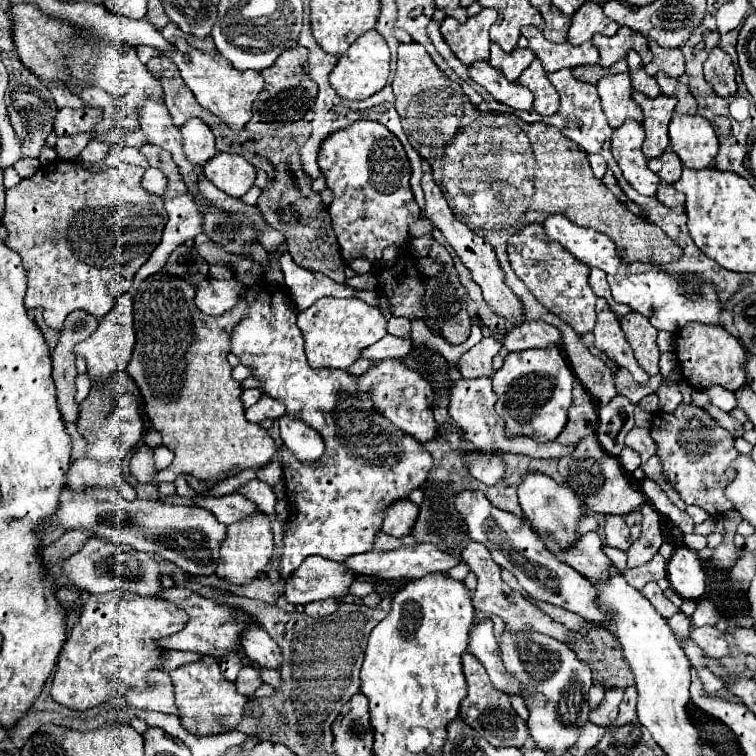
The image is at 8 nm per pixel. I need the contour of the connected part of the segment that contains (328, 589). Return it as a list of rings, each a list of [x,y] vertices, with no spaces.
[[[307,557],[303,561],[303,565],[299,569],[295,569],[295,573],[291,573],[291,577],[287,577],[283,597],[293,605],[305,605],[311,601],[327,599],[327,597],[343,597],[353,579],[355,579],[355,575],[343,563],[327,561],[325,557]]]

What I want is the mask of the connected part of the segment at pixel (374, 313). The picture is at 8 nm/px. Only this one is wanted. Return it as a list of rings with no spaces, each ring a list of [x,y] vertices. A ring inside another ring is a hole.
[[[321,297],[305,311],[299,311],[297,325],[305,339],[305,355],[311,367],[329,367],[329,369],[347,369],[357,357],[359,351],[377,343],[385,337],[387,319],[379,311],[357,297],[353,299],[337,299],[337,297]]]

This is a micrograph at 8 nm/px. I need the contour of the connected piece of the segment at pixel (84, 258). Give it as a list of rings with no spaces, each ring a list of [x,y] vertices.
[[[51,161],[39,167],[33,177],[21,179],[19,185],[7,189],[3,227],[7,229],[5,243],[21,255],[27,271],[27,295],[25,307],[43,309],[45,323],[51,329],[61,329],[67,313],[85,309],[101,319],[117,301],[119,295],[131,289],[131,281],[139,267],[153,253],[161,241],[163,227],[167,223],[167,211],[163,199],[141,187],[145,169],[121,163],[107,171],[85,171],[71,161]]]

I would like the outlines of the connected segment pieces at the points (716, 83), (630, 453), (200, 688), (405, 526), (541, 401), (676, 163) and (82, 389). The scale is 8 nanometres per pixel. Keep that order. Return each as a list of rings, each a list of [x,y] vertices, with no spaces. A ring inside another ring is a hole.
[[[719,47],[713,49],[709,59],[705,61],[705,81],[719,97],[733,97],[737,91],[733,61]]]
[[[625,447],[625,449],[619,453],[619,459],[621,459],[621,465],[625,467],[625,471],[629,471],[629,473],[633,473],[633,471],[641,465],[639,453],[633,451],[633,449],[629,449],[629,447]]]
[[[205,657],[195,663],[185,663],[169,673],[175,687],[175,705],[179,709],[181,725],[195,735],[219,735],[225,731],[233,731],[243,715],[247,697],[239,695],[233,681],[221,677],[219,663],[213,657]]]
[[[395,501],[395,505],[387,505],[383,511],[383,531],[393,537],[401,537],[411,533],[411,527],[417,519],[419,507],[407,501]]]
[[[557,347],[509,353],[503,367],[493,375],[493,391],[499,397],[495,409],[507,425],[507,433],[529,435],[535,441],[553,441],[567,423],[573,381],[575,375]]]
[[[665,151],[663,155],[649,159],[649,169],[653,173],[657,173],[663,183],[673,185],[679,179],[679,175],[681,175],[683,165],[681,165],[679,157],[673,151]]]
[[[77,375],[75,387],[77,387],[77,393],[75,393],[75,401],[77,401],[77,403],[81,403],[81,401],[87,397],[89,389],[91,389],[91,381],[89,381],[89,375]]]

